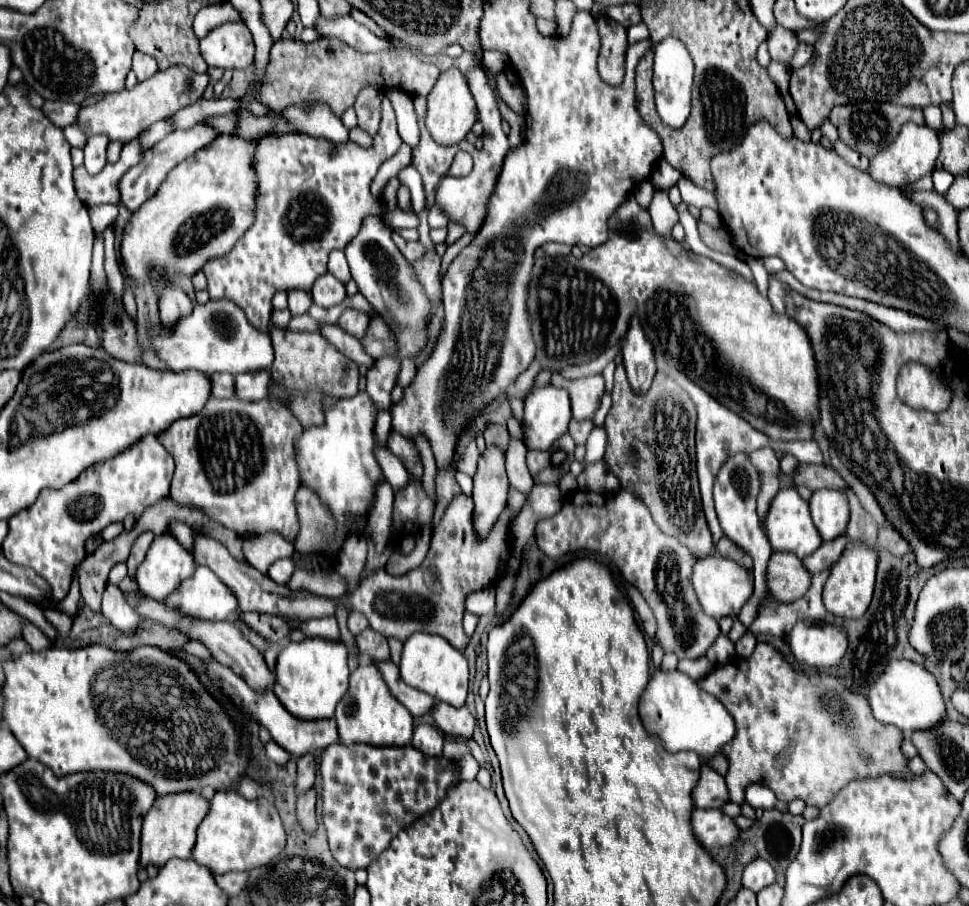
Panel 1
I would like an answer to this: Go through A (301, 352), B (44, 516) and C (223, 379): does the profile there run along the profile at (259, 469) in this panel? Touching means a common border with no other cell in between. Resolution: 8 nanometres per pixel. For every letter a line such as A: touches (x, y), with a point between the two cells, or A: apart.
A: touches (296, 418)
B: touches (172, 459)
C: touches (222, 398)

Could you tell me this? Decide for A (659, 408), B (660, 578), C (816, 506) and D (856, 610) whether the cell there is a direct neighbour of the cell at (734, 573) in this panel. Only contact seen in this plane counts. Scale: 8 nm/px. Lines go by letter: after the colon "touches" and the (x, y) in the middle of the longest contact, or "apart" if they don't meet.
A: touches (705, 556)
B: touches (696, 594)
C: apart
D: apart

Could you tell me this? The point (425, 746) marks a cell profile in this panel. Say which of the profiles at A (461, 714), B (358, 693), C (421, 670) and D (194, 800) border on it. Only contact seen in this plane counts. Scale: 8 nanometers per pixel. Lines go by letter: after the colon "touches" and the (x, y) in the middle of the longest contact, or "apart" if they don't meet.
A: touches (437, 727)
B: touches (412, 732)
C: apart
D: apart

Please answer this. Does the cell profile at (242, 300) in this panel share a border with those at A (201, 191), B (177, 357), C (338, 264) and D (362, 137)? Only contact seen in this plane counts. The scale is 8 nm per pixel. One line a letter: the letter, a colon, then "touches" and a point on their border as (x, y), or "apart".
A: touches (253, 209)
B: touches (243, 312)
C: touches (328, 256)
D: touches (359, 144)

